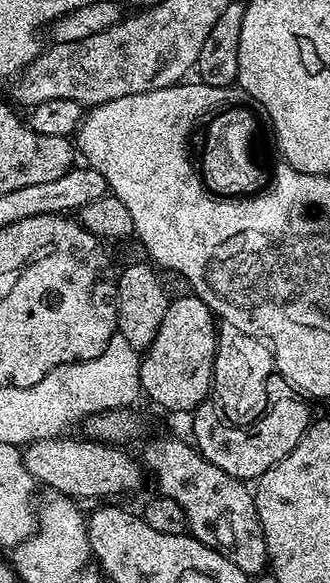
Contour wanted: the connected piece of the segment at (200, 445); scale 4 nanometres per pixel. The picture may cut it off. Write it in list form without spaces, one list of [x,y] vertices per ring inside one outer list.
[[[300,396],[297,397],[281,397],[278,401],[276,398],[258,421],[244,427],[226,421],[218,406],[212,400],[206,399],[191,413],[192,444],[198,453],[202,453],[211,463],[215,463],[219,471],[227,471],[227,475],[237,477],[246,483],[256,482],[268,469],[275,467],[275,463],[279,463],[283,455],[291,455],[291,447],[295,447],[295,443],[299,443],[299,439],[309,429],[310,402]]]

